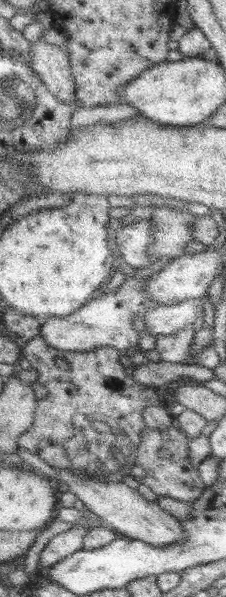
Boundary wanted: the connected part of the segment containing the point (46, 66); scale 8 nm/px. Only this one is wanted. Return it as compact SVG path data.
M42 40L34 41L33 68L43 78L43 81L66 104L78 107L77 82L70 62L68 52L54 44L46 44Z

